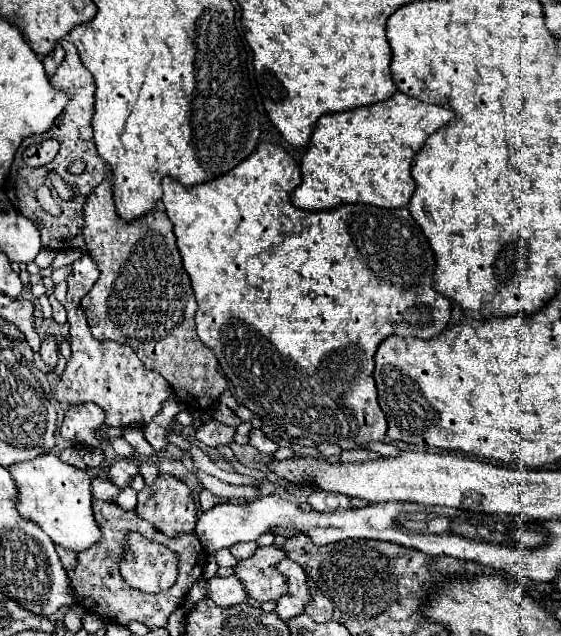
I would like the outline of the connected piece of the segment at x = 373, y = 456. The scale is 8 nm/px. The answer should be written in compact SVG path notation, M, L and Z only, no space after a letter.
M344 450L340 454L340 460L345 463L356 463L380 459L383 456L370 450Z

